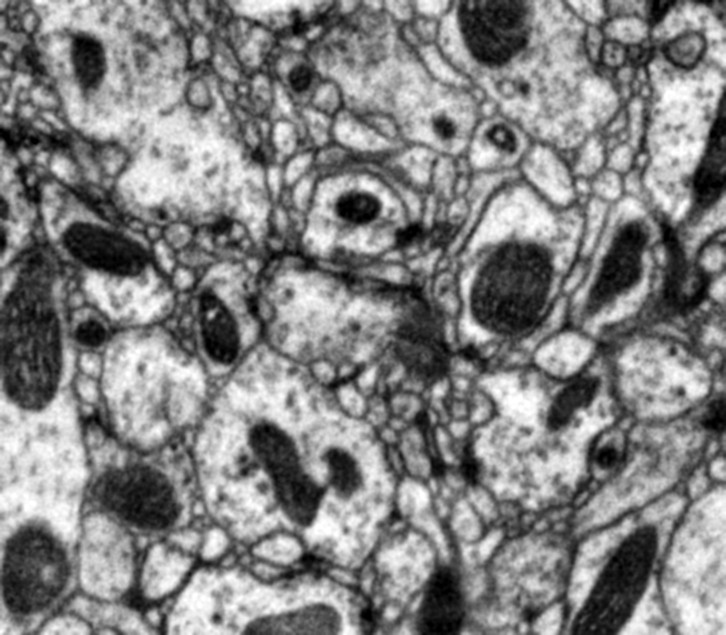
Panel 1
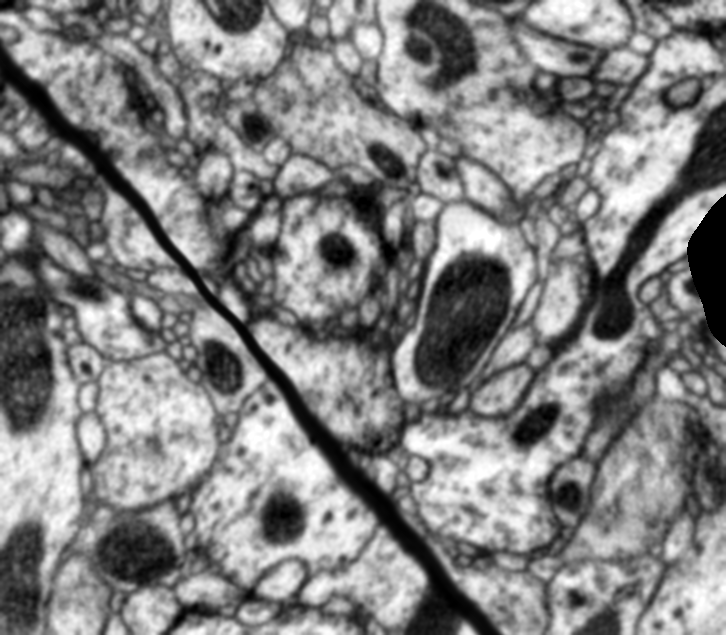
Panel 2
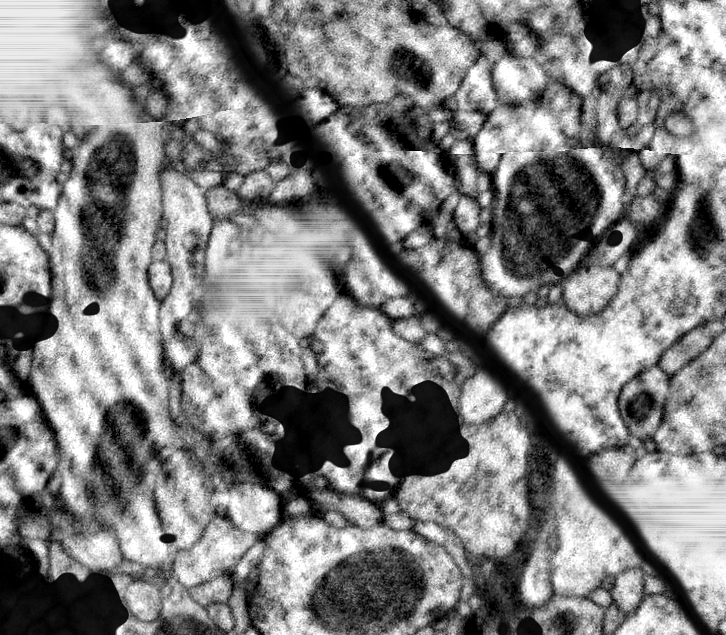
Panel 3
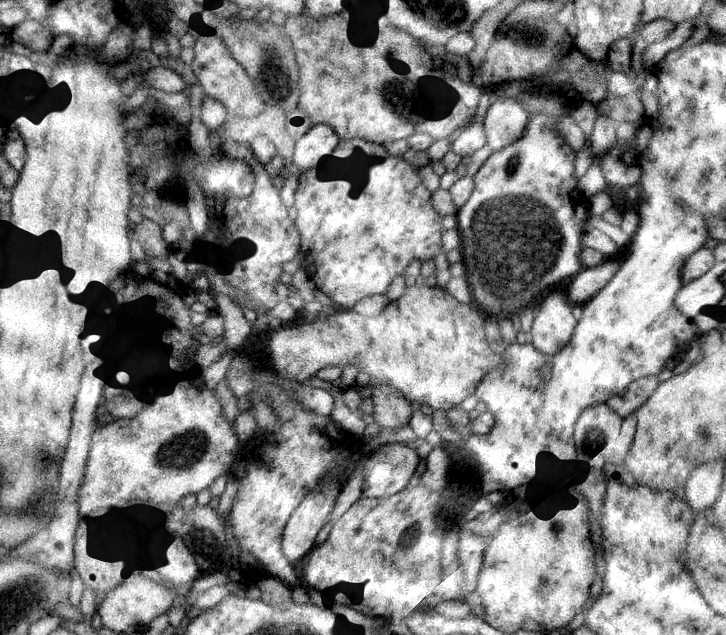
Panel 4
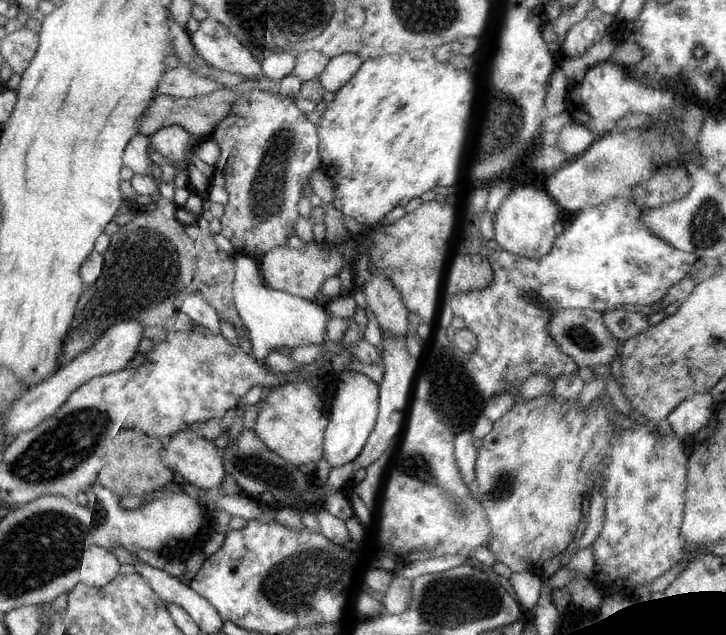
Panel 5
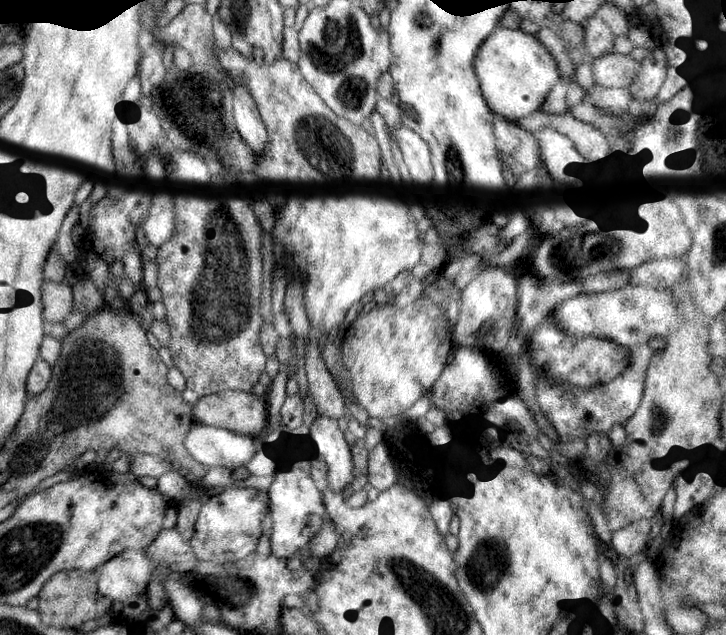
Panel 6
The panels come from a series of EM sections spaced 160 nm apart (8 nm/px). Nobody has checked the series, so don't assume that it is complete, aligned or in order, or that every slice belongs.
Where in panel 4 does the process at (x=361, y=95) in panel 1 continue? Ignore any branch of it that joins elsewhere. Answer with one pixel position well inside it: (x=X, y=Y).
(x=370, y=79)

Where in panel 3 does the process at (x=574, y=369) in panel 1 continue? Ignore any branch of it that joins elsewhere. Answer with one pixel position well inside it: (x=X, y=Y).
(x=588, y=290)

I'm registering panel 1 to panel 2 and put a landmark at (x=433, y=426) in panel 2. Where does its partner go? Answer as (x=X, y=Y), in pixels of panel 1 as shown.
(x=494, y=367)

